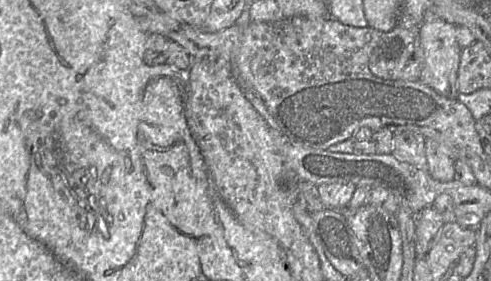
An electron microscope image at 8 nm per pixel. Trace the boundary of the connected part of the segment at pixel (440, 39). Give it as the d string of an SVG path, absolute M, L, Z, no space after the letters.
M441 17L427 18L419 26L419 43L423 50L424 67L420 80L447 99L457 99L457 73L461 48L456 40L456 25Z

